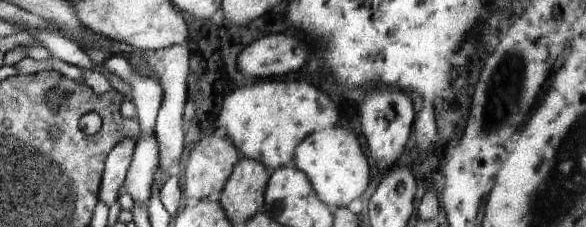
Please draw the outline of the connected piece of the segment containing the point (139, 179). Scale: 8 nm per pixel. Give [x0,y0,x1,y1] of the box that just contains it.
[123,132,159,203]

